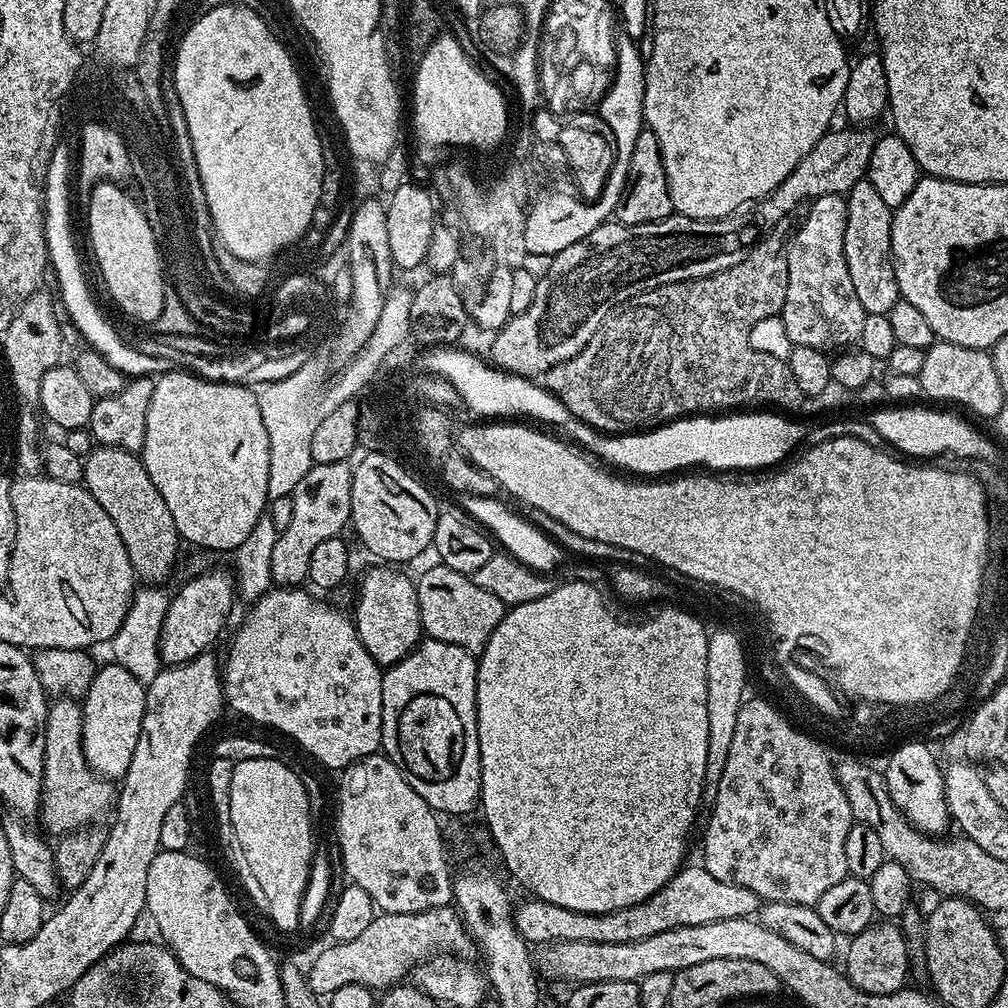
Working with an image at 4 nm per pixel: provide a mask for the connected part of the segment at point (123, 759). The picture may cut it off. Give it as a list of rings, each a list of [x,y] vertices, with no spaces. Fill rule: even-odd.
[[[108,662],[105,668],[100,666],[95,669],[95,676],[82,697],[80,745],[84,751],[86,762],[93,772],[109,782],[116,782],[123,778],[130,766],[130,758],[134,758],[134,746],[138,746],[138,738],[142,730],[145,691],[146,685],[138,678],[134,678],[134,674],[130,674],[130,670],[126,670],[121,664]]]

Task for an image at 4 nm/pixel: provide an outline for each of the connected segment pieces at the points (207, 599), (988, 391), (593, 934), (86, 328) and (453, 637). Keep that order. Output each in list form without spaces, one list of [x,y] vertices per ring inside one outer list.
[[[212,568],[196,574],[193,580],[188,580],[168,601],[166,618],[162,622],[160,635],[160,658],[165,665],[185,664],[198,658],[203,652],[209,651],[212,643],[220,636],[220,631],[228,624],[228,615],[232,612],[232,599],[237,599],[238,593],[234,587],[234,576],[231,571],[224,568]]]
[[[937,339],[936,343],[931,344],[928,349],[925,351],[925,358],[922,363],[922,370],[919,374],[920,377],[920,391],[926,397],[929,396],[929,401],[939,402],[944,406],[956,406],[952,404],[961,404],[964,408],[969,408],[970,411],[973,412],[976,416],[988,416],[988,418],[994,418],[1003,408],[1006,407],[1006,397],[1002,394],[1002,382],[998,382],[998,370],[994,370],[994,362],[992,361],[991,351],[985,350],[983,348],[971,348],[970,346],[958,346],[954,342],[950,342],[949,340]]]
[[[703,866],[681,867],[679,872],[650,898],[634,906],[626,906],[613,912],[583,912],[566,910],[566,906],[554,906],[554,902],[527,898],[515,905],[512,917],[518,934],[532,946],[553,944],[555,940],[566,942],[638,942],[650,938],[650,934],[662,934],[662,930],[674,930],[678,926],[702,926],[706,922],[722,922],[722,918],[755,917],[759,913],[761,898],[746,886],[734,886],[734,882],[718,882]]]
[[[60,154],[57,159],[51,160],[48,163],[48,173],[45,176],[49,183],[48,188],[48,210],[44,214],[44,233],[48,239],[48,258],[50,261],[51,271],[56,271],[56,280],[60,283],[60,296],[58,292],[58,300],[62,305],[63,311],[66,313],[67,319],[71,321],[74,327],[80,332],[80,339],[87,347],[93,348],[98,354],[102,354],[102,358],[106,358],[106,362],[110,362],[110,366],[114,366],[114,370],[118,370],[125,376],[131,378],[134,376],[150,376],[153,378],[159,377],[161,374],[173,371],[174,364],[168,356],[155,356],[152,352],[143,352],[140,348],[135,348],[132,344],[127,344],[120,337],[120,332],[104,317],[102,309],[96,305],[96,300],[92,297],[92,292],[88,289],[88,280],[84,277],[84,268],[80,265],[80,258],[76,254],[66,254],[72,252],[76,248],[75,240],[68,236],[72,232],[72,204],[65,197],[65,175],[67,174],[66,157]]]
[[[433,563],[433,568],[428,568],[421,574],[420,580],[415,581],[416,593],[418,594],[418,610],[420,611],[420,627],[425,637],[450,642],[454,646],[462,646],[465,650],[473,654],[483,652],[486,642],[490,642],[490,634],[502,622],[506,606],[490,590],[482,590],[473,582],[471,576],[464,576],[458,570],[450,570],[445,564]]]

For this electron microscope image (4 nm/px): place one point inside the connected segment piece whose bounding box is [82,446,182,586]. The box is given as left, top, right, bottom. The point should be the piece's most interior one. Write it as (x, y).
(118, 480)

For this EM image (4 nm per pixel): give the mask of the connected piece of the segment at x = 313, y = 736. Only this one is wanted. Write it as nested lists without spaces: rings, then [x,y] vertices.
[[[276,586],[249,607],[248,617],[232,640],[228,661],[222,664],[224,699],[229,709],[241,712],[246,719],[277,728],[297,740],[318,763],[343,770],[363,756],[381,751],[382,668],[362,646],[355,623],[334,605],[311,594],[316,595],[304,586]]]

